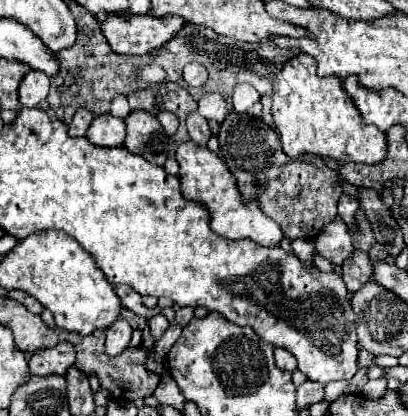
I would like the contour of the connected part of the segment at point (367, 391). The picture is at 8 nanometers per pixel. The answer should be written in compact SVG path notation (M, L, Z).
M379 378L379 380L369 380L369 382L363 386L361 392L363 392L367 398L377 400L377 398L381 398L381 396L387 392L387 380L383 380L383 378Z

